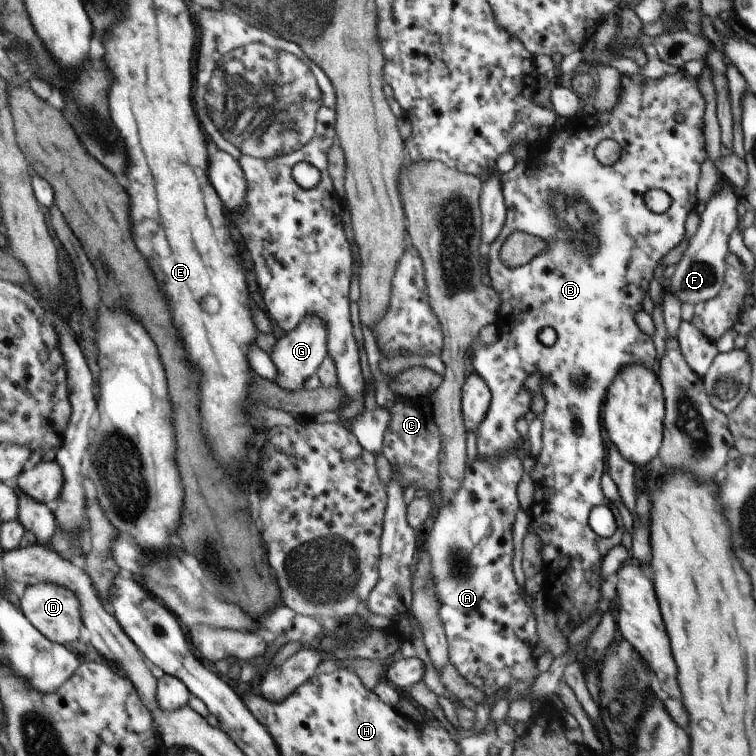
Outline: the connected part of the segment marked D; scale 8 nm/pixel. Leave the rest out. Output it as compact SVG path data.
M50 582L28 586L20 599L20 609L41 634L45 634L49 640L59 644L71 644L79 640L81 628L85 628L79 594L75 594L67 586L59 586L59 584Z

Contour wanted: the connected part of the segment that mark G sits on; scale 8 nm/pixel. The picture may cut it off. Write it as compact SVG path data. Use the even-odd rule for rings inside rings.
M307 314L307 316L303 316L303 320L293 330L276 339L268 354L271 364L275 366L275 380L273 382L279 388L289 392L303 389L305 380L311 374L315 374L317 366L321 364L328 353L326 335L326 326L321 322L321 318L317 318L315 314Z

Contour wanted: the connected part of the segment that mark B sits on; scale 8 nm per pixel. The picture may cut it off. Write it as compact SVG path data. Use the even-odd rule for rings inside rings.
M680 68L674 74L665 74L664 77L659 79L645 78L645 76L636 73L623 74L620 76L619 82L621 82L621 90L619 90L619 96L617 96L615 106L613 106L609 112L599 112L595 110L591 115L583 114L571 119L566 119L566 122L561 124L559 128L557 126L552 128L551 132L549 132L549 138L538 143L538 146L532 150L526 162L524 160L515 161L514 167L511 168L511 170L499 175L502 198L506 205L506 218L501 232L495 237L495 240L491 242L488 253L486 254L488 281L491 282L491 286L494 287L494 290L498 291L502 305L497 315L496 324L498 335L497 340L487 346L485 346L485 344L479 344L477 339L475 339L469 345L468 357L474 372L477 372L477 374L483 378L483 382L486 382L487 388L489 388L491 394L487 412L483 420L479 422L479 426L477 426L477 460L485 460L485 458L491 458L492 456L497 458L497 456L507 454L507 450L513 450L513 440L515 440L515 438L511 438L511 422L515 422L515 420L519 418L519 382L523 382L531 372L541 372L541 380L543 380L543 394L541 395L541 399L544 400L545 406L542 414L541 450L539 450L539 454L534 457L535 463L533 464L532 470L529 472L535 489L533 490L534 505L532 505L531 510L528 511L528 518L530 519L528 528L531 528L531 530L539 536L539 542L541 542L541 546L539 546L541 560L543 560L541 570L543 570L545 576L547 576L547 586L544 588L544 594L546 595L548 603L545 604L545 606L548 607L547 610L551 611L557 609L563 610L563 612L567 614L568 622L576 625L585 622L591 614L599 614L599 616L602 616L602 614L605 614L605 612L609 610L609 600L599 594L599 586L601 586L601 583L604 581L603 578L599 576L599 570L604 555L612 547L619 545L621 535L624 531L621 516L619 516L617 508L615 508L615 505L609 502L609 500L605 500L605 496L601 494L601 488L599 488L599 476L603 474L603 456L605 456L605 448L603 448L603 442L601 442L599 404L603 402L603 398L606 398L605 392L610 388L611 382L614 382L615 374L619 373L621 366L631 366L631 364L639 364L639 366L645 366L645 368L651 368L651 366L657 368L659 366L659 350L655 350L655 338L651 338L651 334L644 334L643 330L639 330L639 322L635 322L635 313L643 311L643 299L649 297L648 290L651 290L651 282L657 280L655 278L655 270L659 270L659 265L663 265L661 264L663 258L666 257L666 254L669 253L674 246L679 245L685 240L687 236L686 217L689 216L690 212L694 210L696 206L695 194L697 182L699 182L699 168L701 168L701 164L703 164L706 157L702 132L705 102L703 102L703 94L699 92L699 86L697 86L697 80L695 80L695 78L686 75L684 70ZM677 114L683 116L683 122L675 122L675 116L677 116ZM604 138L612 138L620 146L620 155L611 166L601 165L593 156L593 146ZM655 188L665 190L665 192L669 194L669 198L671 198L671 206L669 206L663 214L653 214L653 212L645 206L643 200L645 192ZM512 231L521 231L525 234L535 236L535 238L541 238L541 240L547 244L547 250L541 252L541 254L537 254L537 256L533 256L533 258L523 266L507 268L507 266L501 264L498 252L503 241ZM511 313L519 314L517 321L506 320L506 315ZM547 326L552 328L556 334L554 343L548 347L541 344L537 338L539 331ZM575 366L579 366L581 372L583 372L583 380L577 382L577 384L573 382L573 380L577 378ZM599 505L609 508L611 514L613 514L616 528L615 532L613 532L610 537L599 537L589 528L587 522L589 512L591 512L592 508Z

